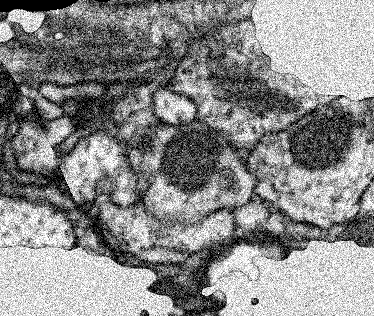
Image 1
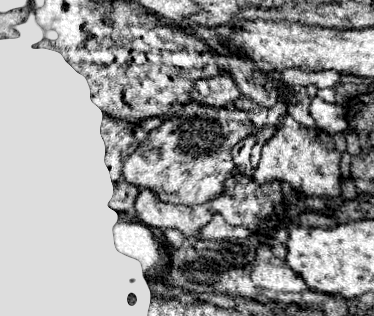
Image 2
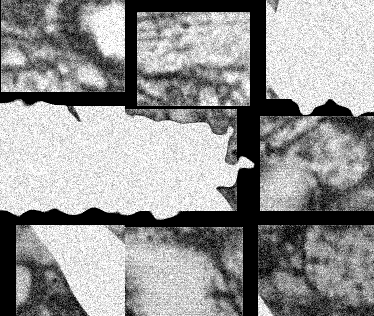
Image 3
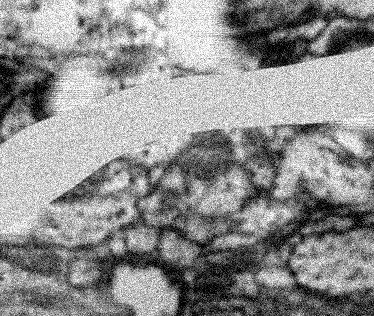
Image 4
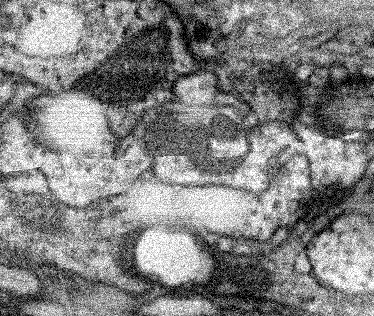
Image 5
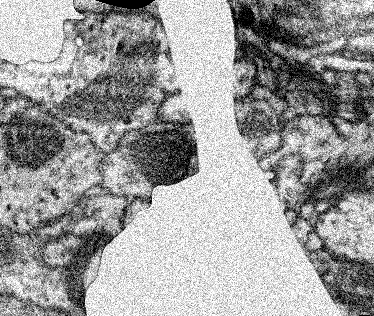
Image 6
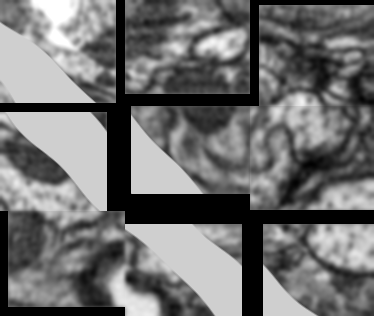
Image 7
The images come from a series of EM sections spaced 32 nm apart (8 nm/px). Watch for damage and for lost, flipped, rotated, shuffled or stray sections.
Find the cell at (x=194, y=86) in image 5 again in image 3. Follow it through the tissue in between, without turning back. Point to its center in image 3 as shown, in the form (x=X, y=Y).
(x=218, y=311)

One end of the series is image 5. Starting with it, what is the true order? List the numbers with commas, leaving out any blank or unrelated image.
5, 6, 7, 1, 4, 2, 3

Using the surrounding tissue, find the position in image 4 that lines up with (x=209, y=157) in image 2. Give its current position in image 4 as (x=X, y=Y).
(x=219, y=173)

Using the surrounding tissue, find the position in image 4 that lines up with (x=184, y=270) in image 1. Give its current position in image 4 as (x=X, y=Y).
(x=202, y=258)

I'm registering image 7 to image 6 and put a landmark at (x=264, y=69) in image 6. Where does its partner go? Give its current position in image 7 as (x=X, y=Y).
(x=266, y=51)

